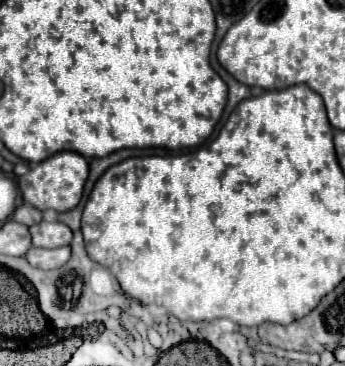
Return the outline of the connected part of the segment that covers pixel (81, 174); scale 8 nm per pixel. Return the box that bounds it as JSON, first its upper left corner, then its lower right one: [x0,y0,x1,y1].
[19,151,89,213]

